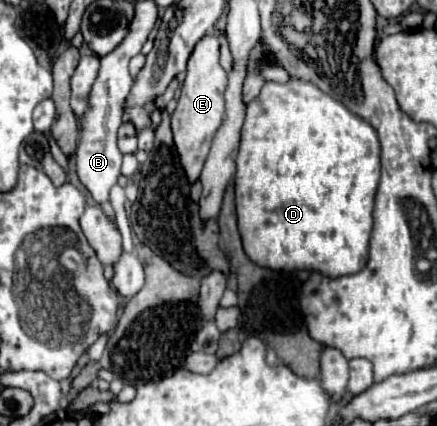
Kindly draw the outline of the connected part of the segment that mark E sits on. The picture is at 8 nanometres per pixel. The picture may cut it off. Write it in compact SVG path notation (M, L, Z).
M208 32L198 40L194 46L190 58L188 58L188 70L186 70L186 80L182 84L182 92L178 98L176 112L172 114L172 132L174 132L174 144L180 154L182 168L186 170L186 176L190 182L194 182L202 166L206 162L206 156L210 152L212 138L222 124L226 110L224 110L224 90L228 84L228 74L220 66L220 42L216 32Z

